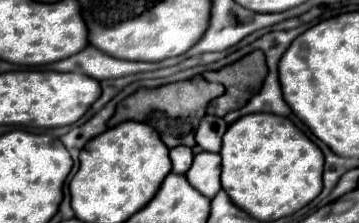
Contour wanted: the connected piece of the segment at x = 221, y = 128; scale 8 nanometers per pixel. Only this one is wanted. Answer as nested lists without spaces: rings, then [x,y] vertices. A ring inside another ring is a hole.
[[[206,114],[196,130],[198,146],[202,146],[202,150],[206,150],[206,152],[220,152],[222,136],[224,136],[226,128],[228,128],[228,124],[224,122],[224,118]]]

